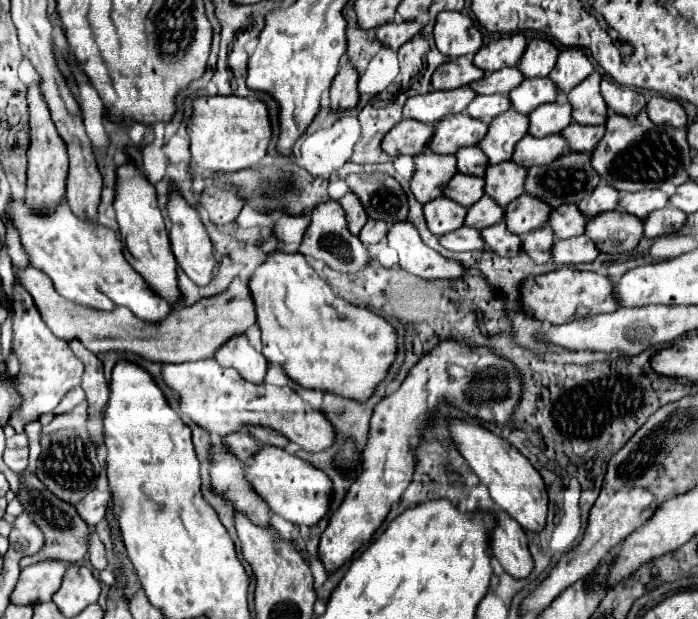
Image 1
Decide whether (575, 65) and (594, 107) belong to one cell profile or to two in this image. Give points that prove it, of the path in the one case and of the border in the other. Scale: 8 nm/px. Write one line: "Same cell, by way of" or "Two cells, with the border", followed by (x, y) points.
Two cells, with the border (565, 95), (597, 69)

